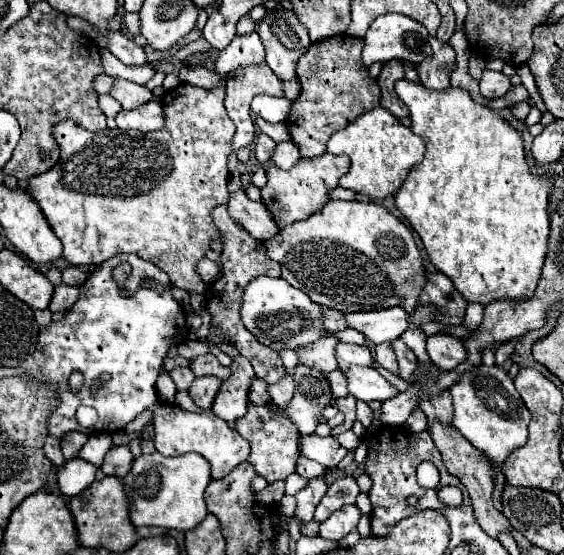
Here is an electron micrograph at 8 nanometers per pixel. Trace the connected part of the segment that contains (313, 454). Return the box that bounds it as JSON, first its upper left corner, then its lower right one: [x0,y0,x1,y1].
[299,433,347,469]

